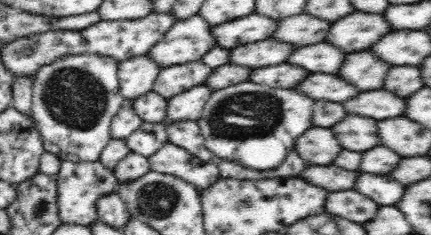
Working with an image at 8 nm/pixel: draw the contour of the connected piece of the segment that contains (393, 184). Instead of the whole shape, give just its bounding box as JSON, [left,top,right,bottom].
[355,174,405,206]

